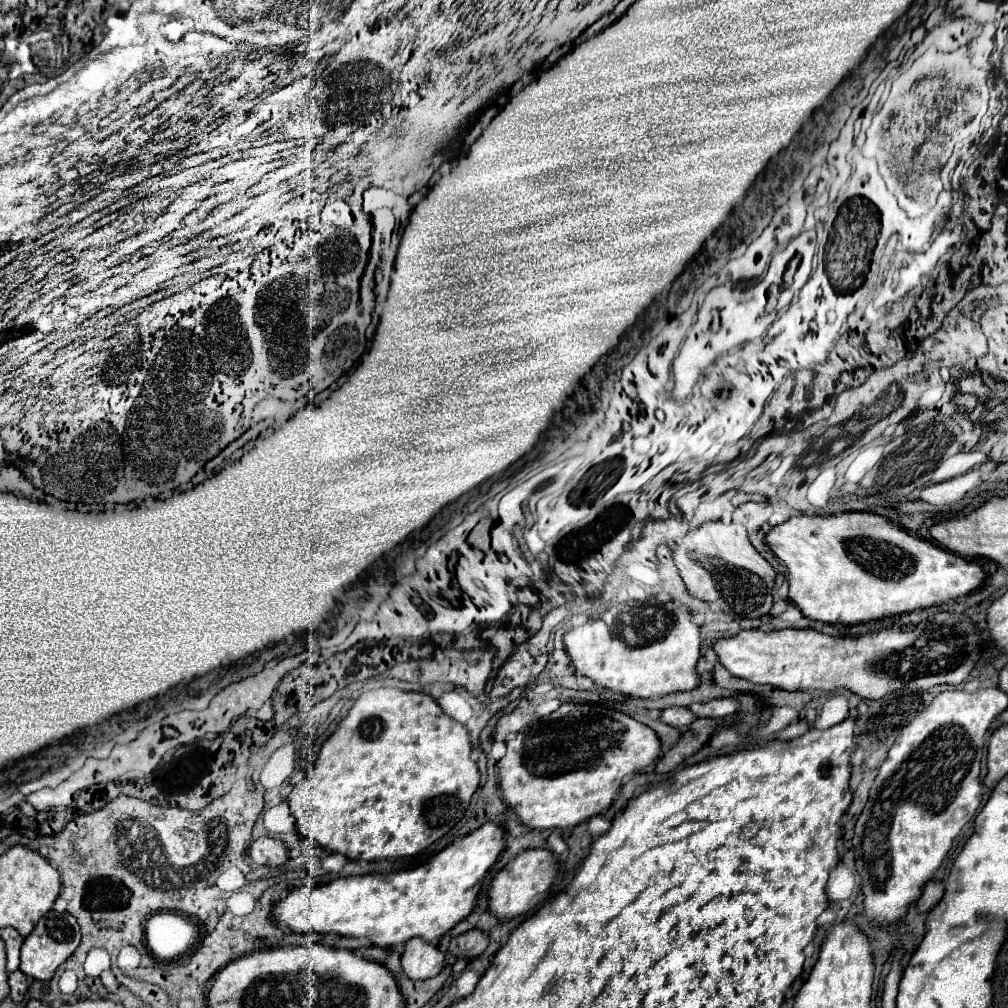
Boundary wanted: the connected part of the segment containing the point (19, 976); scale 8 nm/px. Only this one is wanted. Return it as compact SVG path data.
M15 971L15 973L9 973L9 987L11 987L11 993L9 997L15 1001L15 1003L21 1003L25 993L27 993L27 987L29 987L29 979L25 977L25 973L21 971Z

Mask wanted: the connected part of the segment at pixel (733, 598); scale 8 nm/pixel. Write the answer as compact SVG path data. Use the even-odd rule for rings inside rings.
M709 521L691 529L677 543L673 559L693 597L703 599L725 613L735 613L749 619L769 615L773 607L773 585L777 573L751 545L749 533L741 523Z

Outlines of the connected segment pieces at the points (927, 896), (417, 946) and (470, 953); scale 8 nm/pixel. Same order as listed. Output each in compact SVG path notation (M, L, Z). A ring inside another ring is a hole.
M929 881L927 887L923 889L917 907L927 907L927 905L937 905L943 897L943 883L941 881Z
M413 937L407 941L407 949L401 957L401 965L407 977L427 979L439 975L447 963L443 951L439 951L435 945L427 943L425 939Z
M471 929L455 939L451 939L449 953L457 957L479 957L489 945L489 935L483 929Z

